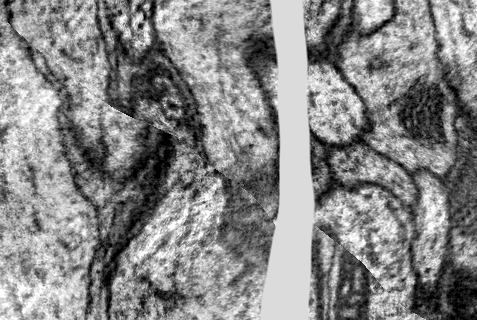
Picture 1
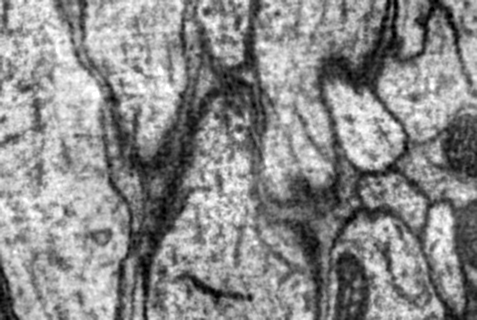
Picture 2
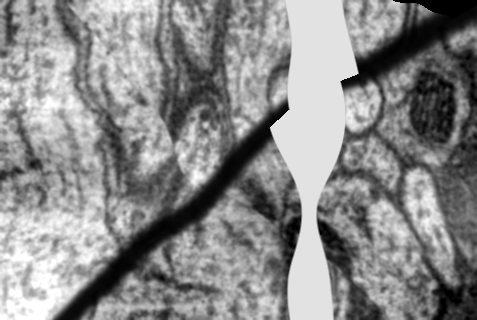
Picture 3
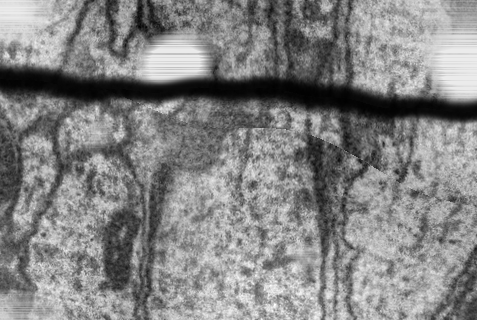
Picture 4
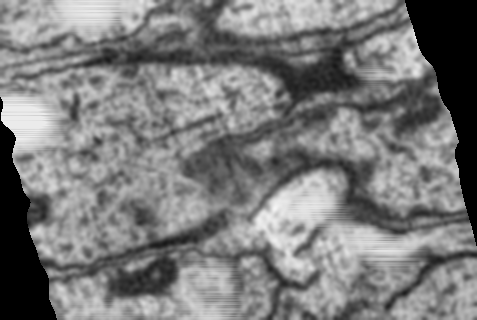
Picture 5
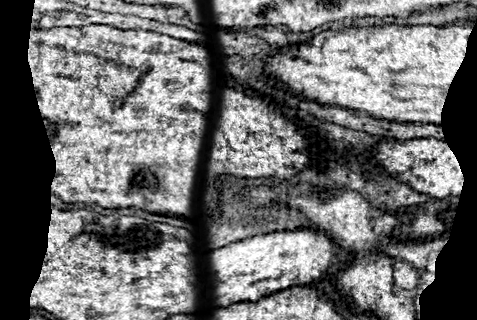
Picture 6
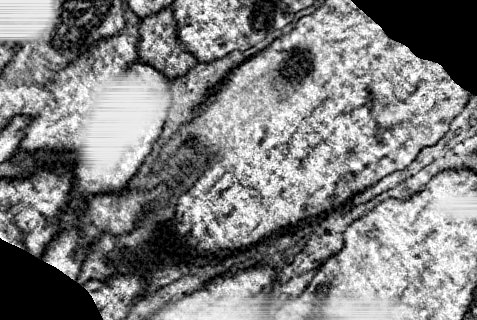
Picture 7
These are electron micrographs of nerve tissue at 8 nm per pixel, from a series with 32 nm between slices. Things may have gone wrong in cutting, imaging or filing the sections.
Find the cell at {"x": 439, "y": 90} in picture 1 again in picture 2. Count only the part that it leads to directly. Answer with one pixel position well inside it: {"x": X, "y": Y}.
{"x": 454, "y": 149}

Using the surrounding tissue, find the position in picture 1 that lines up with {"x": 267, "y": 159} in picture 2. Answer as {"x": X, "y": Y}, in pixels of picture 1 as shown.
{"x": 209, "y": 136}

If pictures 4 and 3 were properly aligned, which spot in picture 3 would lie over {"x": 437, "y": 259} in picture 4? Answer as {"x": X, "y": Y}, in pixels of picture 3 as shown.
{"x": 4, "y": 299}

